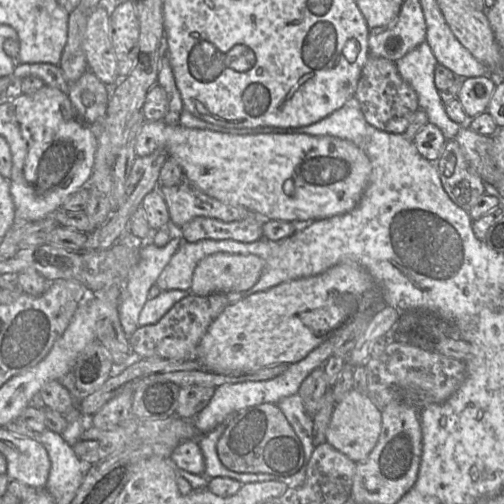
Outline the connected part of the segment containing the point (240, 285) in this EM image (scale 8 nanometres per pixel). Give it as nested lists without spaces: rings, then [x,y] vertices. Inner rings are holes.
[[[215,253],[196,266],[190,293],[207,296],[213,293],[243,292],[261,277],[265,261],[256,255]]]

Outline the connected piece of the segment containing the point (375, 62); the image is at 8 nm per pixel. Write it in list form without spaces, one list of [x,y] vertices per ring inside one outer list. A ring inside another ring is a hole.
[[[373,55],[368,56],[362,68],[353,96],[358,100],[365,120],[389,133],[403,134],[419,108],[415,91],[402,79],[395,63]]]

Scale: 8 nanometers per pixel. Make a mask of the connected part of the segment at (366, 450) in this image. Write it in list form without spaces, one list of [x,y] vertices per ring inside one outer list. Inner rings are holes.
[[[352,389],[334,407],[326,430],[326,442],[356,463],[365,459],[377,444],[381,424],[382,411],[367,394]]]

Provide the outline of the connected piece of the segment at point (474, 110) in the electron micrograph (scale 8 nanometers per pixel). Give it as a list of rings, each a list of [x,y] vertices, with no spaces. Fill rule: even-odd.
[[[477,76],[465,78],[457,93],[464,112],[469,119],[485,112],[497,80],[491,76]]]

